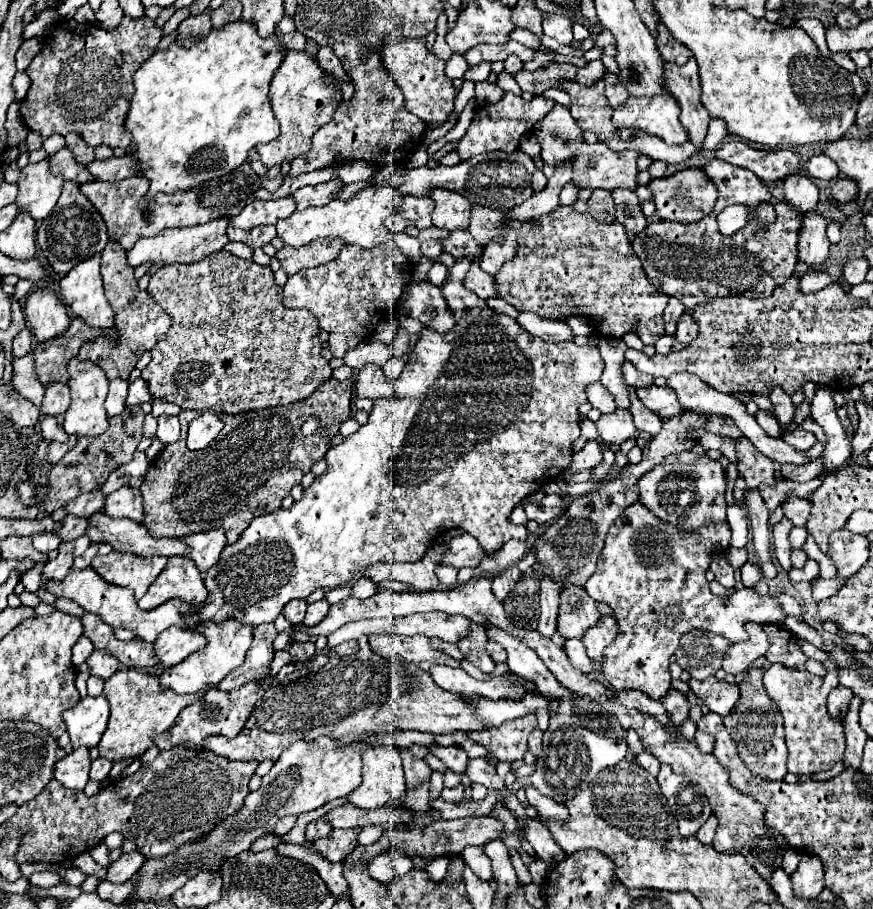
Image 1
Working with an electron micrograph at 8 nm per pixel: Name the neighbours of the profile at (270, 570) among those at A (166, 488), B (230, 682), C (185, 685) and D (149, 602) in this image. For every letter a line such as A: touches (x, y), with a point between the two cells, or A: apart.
A: touches (250, 523)
B: touches (263, 623)
C: touches (225, 619)
D: touches (207, 592)

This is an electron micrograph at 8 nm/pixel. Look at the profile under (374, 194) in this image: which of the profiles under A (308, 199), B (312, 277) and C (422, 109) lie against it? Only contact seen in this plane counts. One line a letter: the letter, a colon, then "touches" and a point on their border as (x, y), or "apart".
A: touches (315, 206)
B: touches (369, 247)
C: apart

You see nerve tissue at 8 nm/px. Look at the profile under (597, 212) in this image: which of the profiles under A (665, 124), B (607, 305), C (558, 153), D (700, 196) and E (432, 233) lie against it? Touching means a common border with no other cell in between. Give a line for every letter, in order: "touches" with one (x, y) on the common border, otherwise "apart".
A: apart
B: touches (599, 220)
C: touches (603, 188)
D: apart
E: apart

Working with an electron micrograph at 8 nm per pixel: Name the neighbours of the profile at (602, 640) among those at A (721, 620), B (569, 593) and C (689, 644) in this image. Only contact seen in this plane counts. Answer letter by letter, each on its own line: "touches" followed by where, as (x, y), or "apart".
A: touches (614, 636)
B: touches (591, 626)
C: apart

